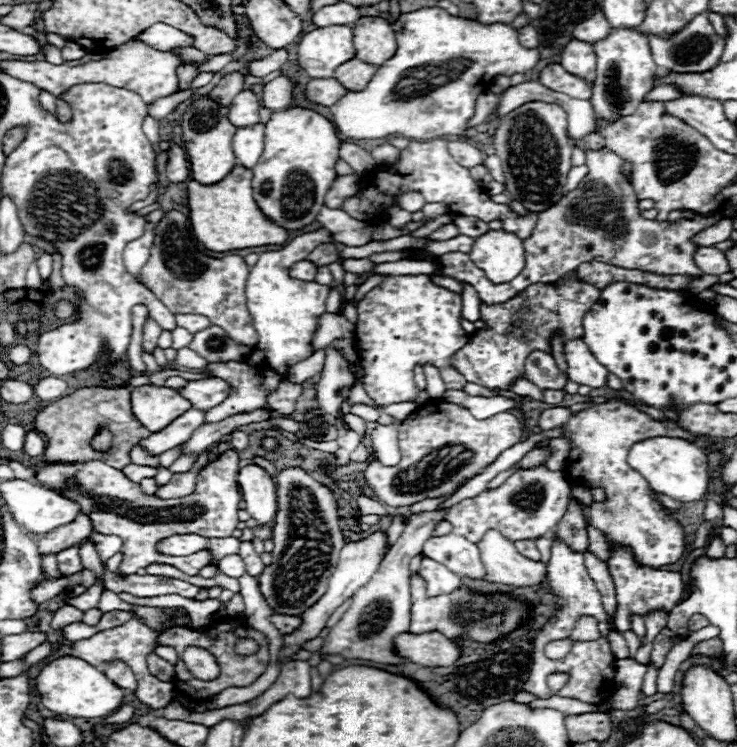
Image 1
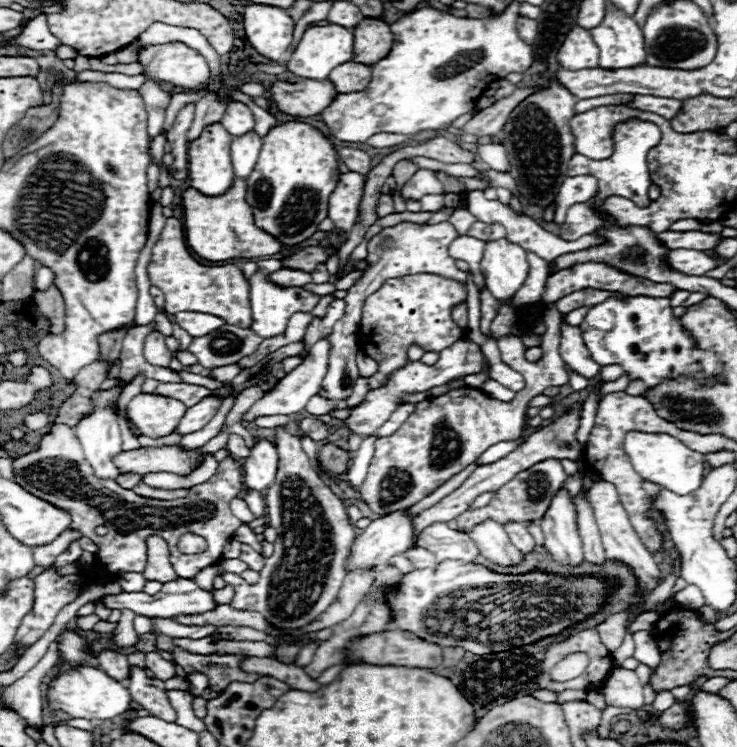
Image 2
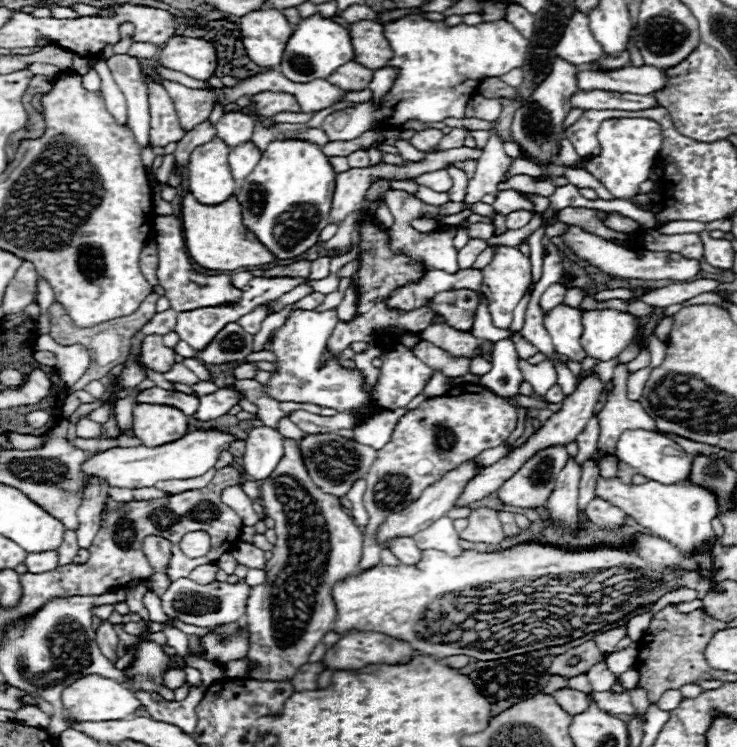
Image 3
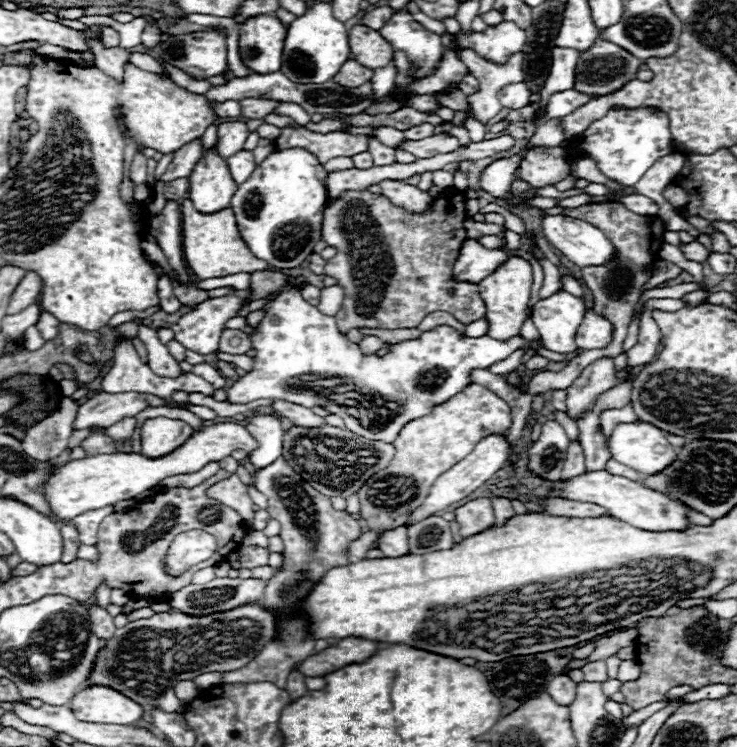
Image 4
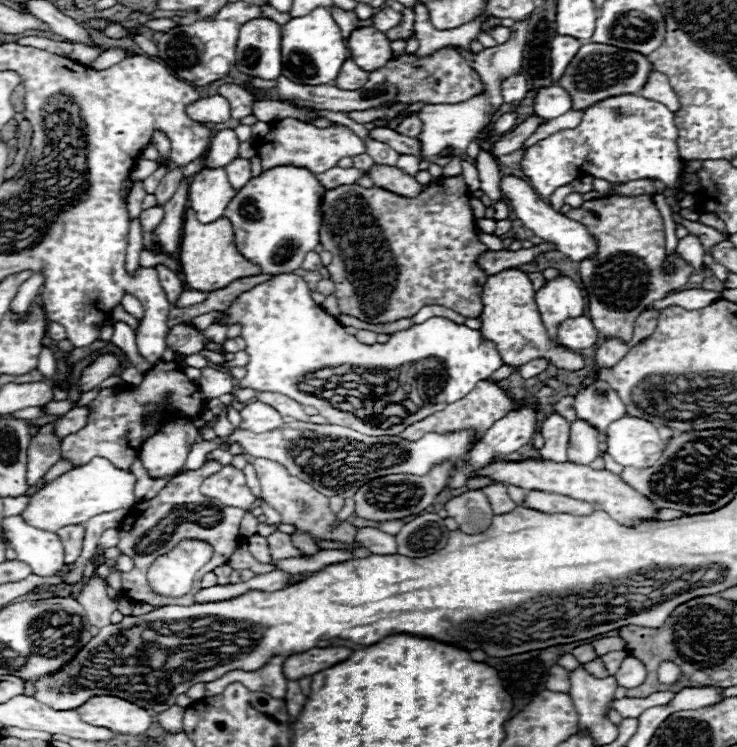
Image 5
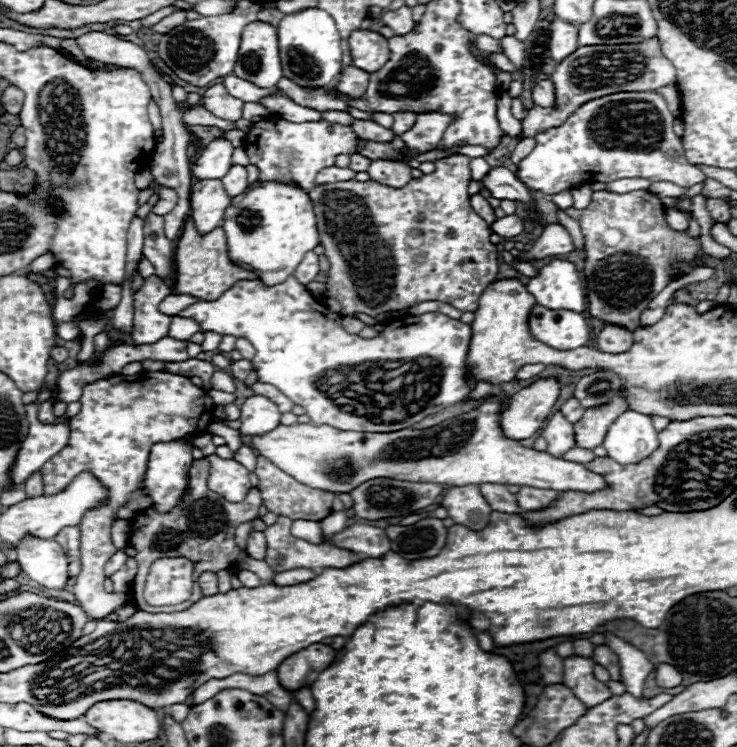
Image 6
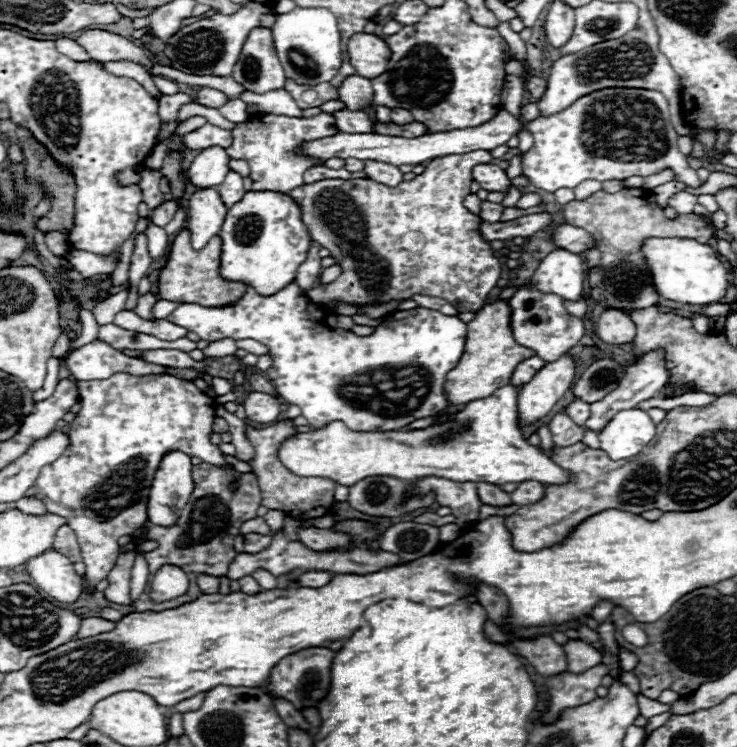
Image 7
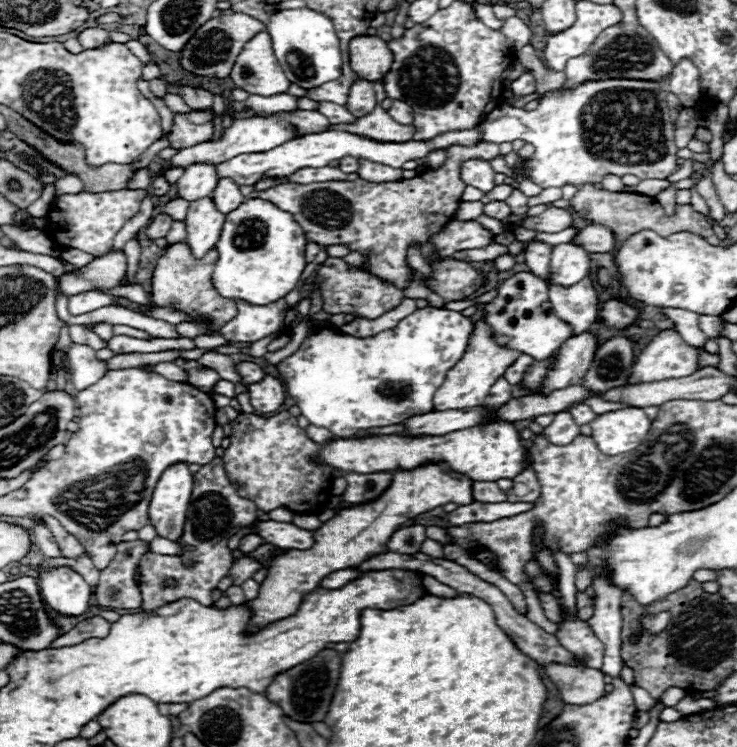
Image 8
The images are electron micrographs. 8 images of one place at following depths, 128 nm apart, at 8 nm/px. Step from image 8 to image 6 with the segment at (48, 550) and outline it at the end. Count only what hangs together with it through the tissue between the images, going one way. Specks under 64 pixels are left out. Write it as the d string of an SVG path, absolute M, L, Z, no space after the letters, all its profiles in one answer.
M38 470L36 474L32 474L28 480L24 480L24 490L28 492L28 496L42 496L42 470Z

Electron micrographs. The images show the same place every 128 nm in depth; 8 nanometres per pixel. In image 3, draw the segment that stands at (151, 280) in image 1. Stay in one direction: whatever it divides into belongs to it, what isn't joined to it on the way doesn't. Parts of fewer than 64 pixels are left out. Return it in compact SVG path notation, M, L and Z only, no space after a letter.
M156 216L154 230L156 230L156 244L158 244L156 278L158 278L158 284L164 286L164 296L170 300L172 310L186 312L186 310L196 310L196 308L206 308L206 306L224 306L224 304L234 304L242 298L242 290L232 286L228 274L208 276L194 270L190 256L186 252L180 218Z

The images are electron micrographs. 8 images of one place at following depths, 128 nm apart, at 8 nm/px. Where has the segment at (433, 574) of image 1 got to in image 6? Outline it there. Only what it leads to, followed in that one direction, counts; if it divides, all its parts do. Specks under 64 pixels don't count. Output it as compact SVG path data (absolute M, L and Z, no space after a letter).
M366 524L348 526L340 534L336 534L334 536L334 546L358 552L366 558L380 558L386 552L390 552L388 534L382 528L366 526Z

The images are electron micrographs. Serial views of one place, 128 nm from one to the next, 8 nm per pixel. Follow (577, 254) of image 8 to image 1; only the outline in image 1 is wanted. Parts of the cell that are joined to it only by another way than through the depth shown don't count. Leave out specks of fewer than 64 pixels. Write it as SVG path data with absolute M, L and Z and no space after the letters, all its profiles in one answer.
M582 340L566 342L564 354L566 354L570 380L590 388L602 388L608 384L606 382L608 368L596 360L596 356L588 350L588 346Z

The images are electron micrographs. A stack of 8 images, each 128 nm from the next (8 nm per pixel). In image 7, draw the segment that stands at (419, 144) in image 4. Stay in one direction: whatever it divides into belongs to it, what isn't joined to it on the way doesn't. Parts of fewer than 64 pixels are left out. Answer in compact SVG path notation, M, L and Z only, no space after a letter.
M340 110L340 112L334 112L334 118L336 118L336 126L340 128L340 132L350 132L350 134L374 132L370 116L362 110L356 110L356 112Z

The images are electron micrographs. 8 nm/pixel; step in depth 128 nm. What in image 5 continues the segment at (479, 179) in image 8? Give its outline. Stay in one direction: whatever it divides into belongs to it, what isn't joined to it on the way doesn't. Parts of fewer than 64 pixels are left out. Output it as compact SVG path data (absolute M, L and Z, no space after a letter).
M506 176L506 178L502 180L502 192L504 192L504 196L510 200L512 210L514 210L514 216L516 216L518 220L522 220L526 228L534 230L536 236L540 236L544 242L552 242L552 244L554 244L564 256L568 256L572 262L582 262L582 260L590 258L592 254L596 254L598 244L596 244L594 236L590 234L590 230L588 230L584 224L580 224L580 222L576 222L576 220L570 220L570 218L566 218L564 214L556 212L550 204L542 202L540 196L528 186L528 182L524 182L524 180L516 178L516 176Z

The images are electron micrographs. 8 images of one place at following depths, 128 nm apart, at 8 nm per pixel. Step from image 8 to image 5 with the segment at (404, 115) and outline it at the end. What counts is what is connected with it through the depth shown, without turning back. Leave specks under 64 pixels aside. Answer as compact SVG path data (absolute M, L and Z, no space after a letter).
M408 116L408 118L404 118L402 122L400 122L400 126L396 128L400 134L404 134L404 136L418 136L420 132L422 132L422 122L420 122L420 118L418 116Z

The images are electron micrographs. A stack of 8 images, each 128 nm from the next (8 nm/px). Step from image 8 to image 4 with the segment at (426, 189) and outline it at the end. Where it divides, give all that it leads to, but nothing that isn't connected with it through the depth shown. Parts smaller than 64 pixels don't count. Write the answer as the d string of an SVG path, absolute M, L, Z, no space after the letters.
M460 190L440 194L432 208L424 214L406 214L402 208L392 206L384 196L370 192L346 192L336 202L328 202L322 222L322 238L326 244L336 246L338 254L326 262L326 276L338 280L344 288L344 302L336 314L336 326L342 334L350 328L416 328L430 312L450 312L462 324L470 324L486 314L486 306L478 294L478 286L470 282L450 282L454 262L464 244L464 208L466 196Z

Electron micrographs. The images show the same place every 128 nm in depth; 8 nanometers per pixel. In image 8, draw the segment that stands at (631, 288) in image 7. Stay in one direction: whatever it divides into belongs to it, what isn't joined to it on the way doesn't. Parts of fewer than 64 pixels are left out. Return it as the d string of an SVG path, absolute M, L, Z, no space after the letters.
M584 184L578 188L576 196L570 200L570 210L576 212L580 218L584 218L590 224L602 224L608 226L614 234L616 234L616 250L612 250L610 254L616 256L622 242L626 242L632 234L638 234L642 230L654 230L660 236L670 236L676 232L692 232L698 234L702 238L706 238L706 242L710 244L720 244L720 240L714 236L712 226L706 222L706 218L698 212L692 210L692 206L676 206L676 212L672 216L666 216L662 206L650 198L650 196L642 196L642 194L632 194L632 192L608 192L608 190L598 190L592 184Z

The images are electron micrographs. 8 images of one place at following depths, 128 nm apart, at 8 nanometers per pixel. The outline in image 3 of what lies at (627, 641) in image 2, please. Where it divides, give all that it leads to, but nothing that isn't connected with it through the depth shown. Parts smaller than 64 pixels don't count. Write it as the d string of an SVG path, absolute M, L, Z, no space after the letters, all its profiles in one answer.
M632 642L624 650L618 650L606 656L606 664L608 664L608 670L612 670L614 674L622 674L628 670L628 666L636 662L636 658L638 658L638 646Z

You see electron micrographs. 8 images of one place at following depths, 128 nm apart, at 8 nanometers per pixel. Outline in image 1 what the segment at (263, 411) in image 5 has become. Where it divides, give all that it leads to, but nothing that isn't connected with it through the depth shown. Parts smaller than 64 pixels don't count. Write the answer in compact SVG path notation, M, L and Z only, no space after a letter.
M246 466L238 472L238 484L242 490L244 508L256 520L256 524L272 524L278 510L278 500L274 480L268 476L268 472L264 472L260 466Z

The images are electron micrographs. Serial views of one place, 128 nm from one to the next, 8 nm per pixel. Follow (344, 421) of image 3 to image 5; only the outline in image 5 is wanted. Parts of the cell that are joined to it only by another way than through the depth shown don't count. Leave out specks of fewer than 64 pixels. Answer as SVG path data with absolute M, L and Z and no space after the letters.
M260 392L260 394L256 394L256 400L268 404L268 406L272 406L272 408L276 408L282 416L292 416L292 418L296 418L296 420L300 420L300 422L304 422L304 420L310 422L310 416L304 412L304 406L298 404L298 402L294 402L294 400L288 398L288 396L274 394L274 392Z

